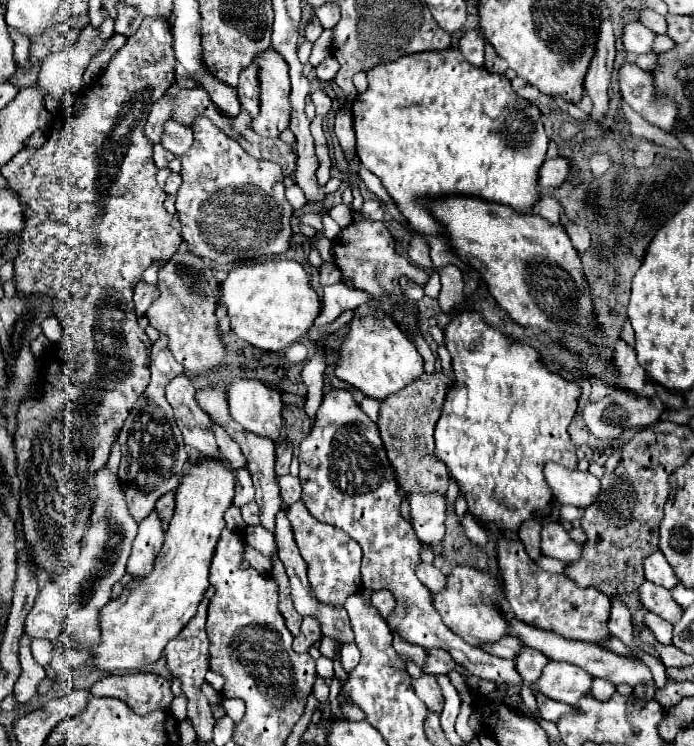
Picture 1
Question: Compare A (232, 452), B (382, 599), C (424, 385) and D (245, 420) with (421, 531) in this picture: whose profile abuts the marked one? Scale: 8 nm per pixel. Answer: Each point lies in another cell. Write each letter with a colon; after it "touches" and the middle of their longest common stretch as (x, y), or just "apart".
A: apart
B: apart
C: touches (428, 491)
D: apart

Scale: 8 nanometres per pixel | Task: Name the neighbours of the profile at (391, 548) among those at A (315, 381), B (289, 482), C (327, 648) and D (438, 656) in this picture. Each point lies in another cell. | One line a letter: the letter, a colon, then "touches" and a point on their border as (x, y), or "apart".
A: touches (317, 408)
B: touches (301, 487)
C: apart
D: touches (450, 656)

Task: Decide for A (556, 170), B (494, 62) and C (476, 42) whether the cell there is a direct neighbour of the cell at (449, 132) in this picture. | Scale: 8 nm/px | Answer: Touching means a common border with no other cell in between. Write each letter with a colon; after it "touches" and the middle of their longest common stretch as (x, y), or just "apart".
A: touches (538, 173)
B: touches (492, 72)
C: touches (467, 60)

